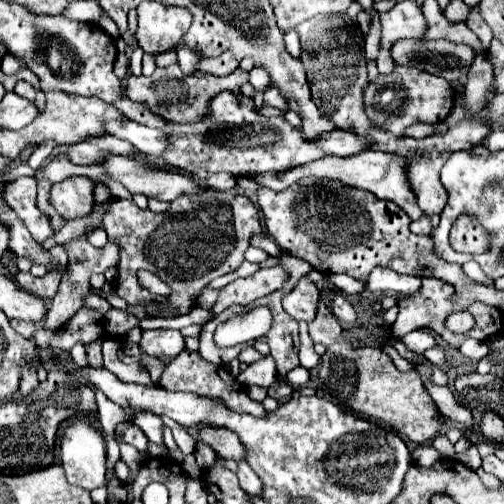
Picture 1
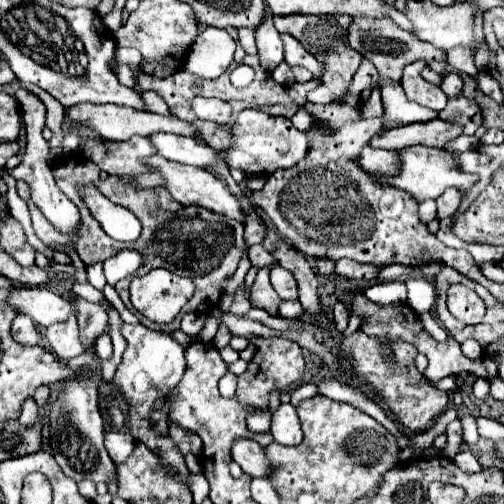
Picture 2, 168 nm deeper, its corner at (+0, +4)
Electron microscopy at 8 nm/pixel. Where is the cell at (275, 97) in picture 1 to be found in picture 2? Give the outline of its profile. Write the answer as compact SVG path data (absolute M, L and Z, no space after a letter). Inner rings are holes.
M312 79L303 84L294 83L288 86L286 90L292 101L295 102L298 106L303 107L307 103L306 96L308 92L315 88L317 83L317 79Z

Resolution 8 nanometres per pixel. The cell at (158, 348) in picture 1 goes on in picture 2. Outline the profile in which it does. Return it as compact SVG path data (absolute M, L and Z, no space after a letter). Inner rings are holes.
M141 323L135 325L123 325L121 327L123 337L127 339L127 351L123 353L123 361L117 367L115 373L115 381L119 383L125 399L129 401L129 421L127 421L127 429L129 433L135 437L135 441L145 443L151 451L155 451L159 455L159 459L163 459L163 463L167 463L167 467L171 467L171 471L179 473L179 477L187 483L187 465L183 455L177 451L175 443L169 437L161 437L159 433L155 433L151 427L153 423L147 421L147 415L153 411L153 403L159 397L167 397L167 393L171 391L171 387L175 387L185 371L185 347L181 343L177 343L171 335L161 333L161 331L153 331L147 329Z

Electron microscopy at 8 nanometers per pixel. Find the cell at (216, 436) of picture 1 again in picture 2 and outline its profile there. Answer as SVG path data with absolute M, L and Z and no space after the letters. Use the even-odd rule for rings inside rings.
M237 439L231 445L231 459L241 465L241 469L251 477L267 477L269 463L263 447L253 439Z

